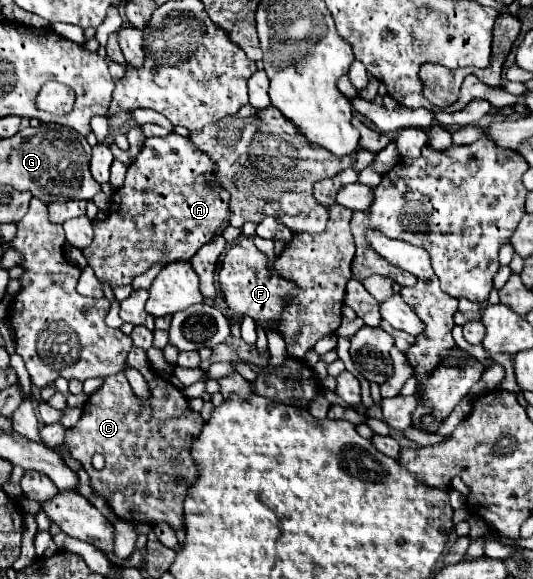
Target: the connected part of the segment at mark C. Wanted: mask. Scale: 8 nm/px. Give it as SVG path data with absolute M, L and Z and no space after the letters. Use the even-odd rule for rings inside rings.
M131 349L127 355L127 361L129 361L127 363L129 367L135 367L135 369L139 367L139 373L145 377L145 381L149 385L151 399L147 403L139 401L135 397L125 373L107 377L103 387L99 391L95 391L93 395L89 395L89 399L85 401L83 415L75 427L67 429L63 445L67 447L69 455L73 459L77 459L83 465L83 469L87 471L91 489L97 495L101 495L103 499L107 499L109 507L121 521L149 523L149 525L157 525L157 523L165 521L175 531L179 531L179 529L183 529L183 497L187 495L187 489L197 481L197 467L191 457L191 443L195 441L195 437L199 437L203 419L199 413L191 413L187 399L183 397L183 393L177 387L173 387L167 379L163 379L161 375L151 371L143 349ZM95 453L105 457L105 467L99 471L91 465L91 457Z

